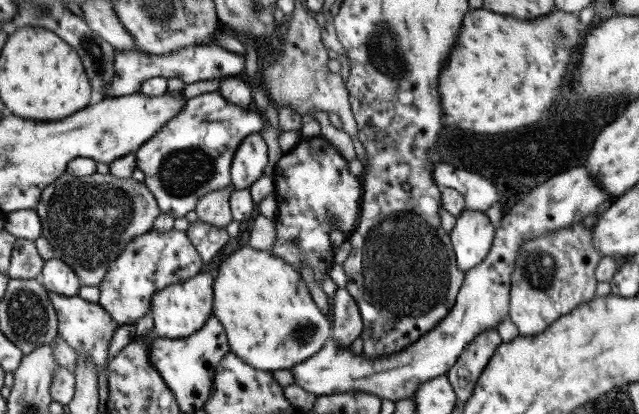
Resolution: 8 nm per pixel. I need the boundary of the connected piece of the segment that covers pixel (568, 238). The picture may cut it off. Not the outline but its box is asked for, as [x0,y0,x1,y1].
[508,222,601,336]

